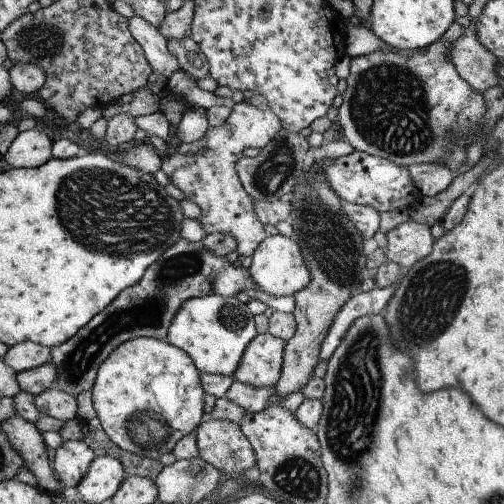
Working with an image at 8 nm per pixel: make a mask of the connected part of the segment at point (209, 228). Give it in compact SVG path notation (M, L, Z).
M248 99L239 104L233 104L231 112L221 126L208 126L203 134L206 142L201 153L179 154L176 152L163 153L161 170L167 176L169 184L173 184L183 193L186 201L195 204L201 210L201 216L195 218L197 224L203 228L205 236L210 234L228 234L235 240L233 250L239 256L251 256L258 244L266 237L263 225L255 216L253 199L243 190L235 172L235 162L243 156L245 148L259 150L267 146L267 142L279 132L279 119L269 107L259 110Z

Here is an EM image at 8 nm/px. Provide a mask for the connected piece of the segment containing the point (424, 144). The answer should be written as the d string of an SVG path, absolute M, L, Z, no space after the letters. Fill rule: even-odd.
M436 43L434 46L426 47L426 50L423 50L423 52L412 54L410 57L395 54L395 52L375 50L371 54L350 58L349 74L346 77L346 90L341 94L342 103L337 111L339 126L341 126L341 132L343 132L343 140L347 141L353 147L354 151L361 151L369 156L388 160L389 162L393 162L393 164L397 164L397 166L403 166L403 168L407 168L407 166L413 164L430 164L445 167L452 172L455 172L458 166L466 160L467 146L463 142L463 136L473 134L473 130L480 128L481 118L485 113L485 104L482 93L480 91L475 92L465 80L459 78L457 72L455 72L455 66L451 62L447 62L442 49L444 49L444 45ZM447 132L453 132L457 138L453 138L453 142L449 142L447 140Z

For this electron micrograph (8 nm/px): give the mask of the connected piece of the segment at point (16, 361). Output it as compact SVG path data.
M23 341L7 347L7 352L5 352L2 361L13 372L18 373L19 371L37 368L37 366L47 364L50 362L50 358L50 348L31 341Z

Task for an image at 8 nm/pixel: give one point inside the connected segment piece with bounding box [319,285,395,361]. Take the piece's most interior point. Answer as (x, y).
(371, 302)

